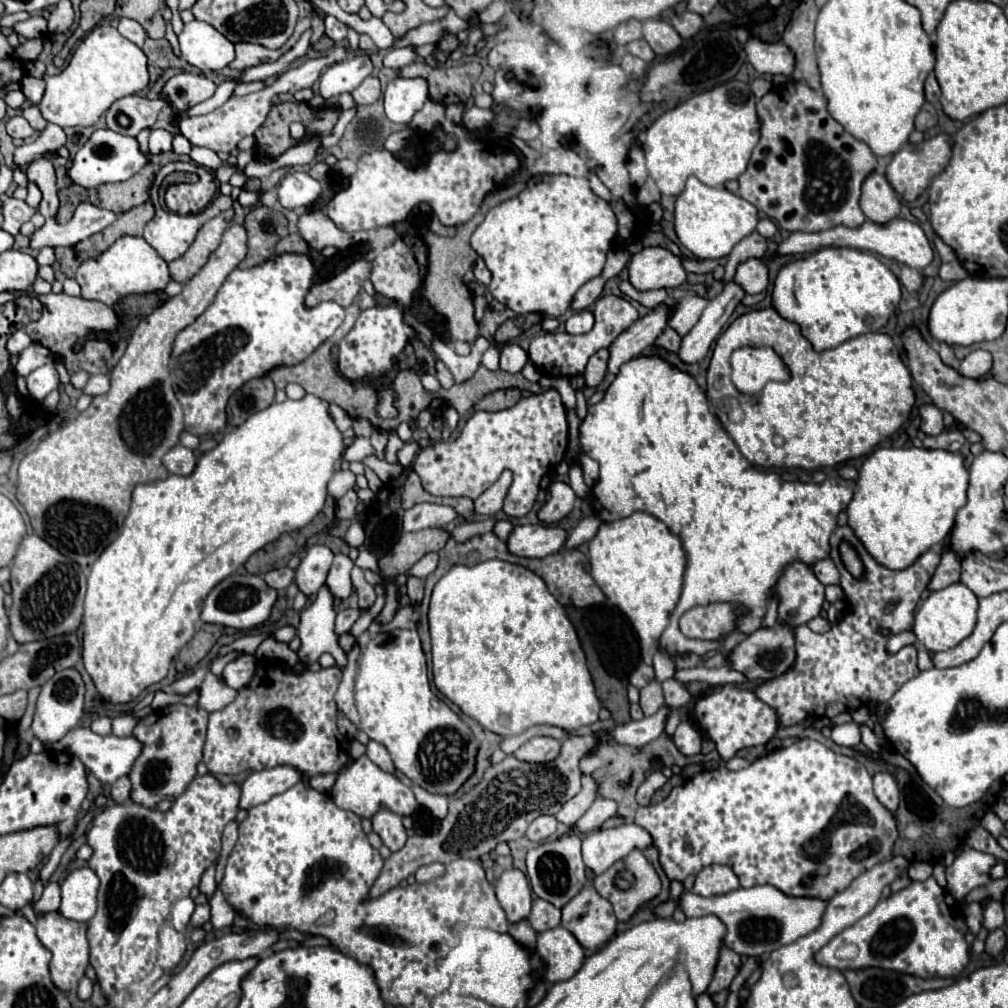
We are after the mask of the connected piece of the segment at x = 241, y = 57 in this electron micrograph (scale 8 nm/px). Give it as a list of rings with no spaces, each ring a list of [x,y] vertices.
[[[238,42],[236,44],[236,58],[230,62],[230,68],[236,70],[244,70],[262,62],[274,62],[280,58],[280,50],[268,50],[264,46],[258,44],[250,44],[250,42]]]

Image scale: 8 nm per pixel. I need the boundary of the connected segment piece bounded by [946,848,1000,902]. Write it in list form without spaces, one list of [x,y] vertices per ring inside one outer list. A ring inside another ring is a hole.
[[[966,848],[946,870],[948,878],[948,892],[962,902],[966,894],[978,886],[988,884],[990,878],[990,868],[996,866],[1000,860],[992,854],[978,852],[974,848]]]

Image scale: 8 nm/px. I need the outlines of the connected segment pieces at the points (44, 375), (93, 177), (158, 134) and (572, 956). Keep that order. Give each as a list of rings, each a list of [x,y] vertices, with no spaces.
[[[46,364],[46,366],[40,366],[38,370],[30,372],[26,376],[26,384],[28,384],[28,392],[32,398],[44,400],[52,390],[56,390],[60,386],[60,380],[58,380],[56,368],[52,364]]]
[[[106,128],[106,130],[96,130],[90,136],[90,140],[76,152],[68,176],[74,180],[74,184],[80,184],[84,188],[96,188],[108,182],[124,182],[132,178],[136,172],[140,172],[146,166],[146,162],[148,162],[148,154],[140,150],[136,138]]]
[[[156,128],[150,134],[150,154],[160,154],[160,152],[168,152],[172,150],[172,134],[168,130]]]
[[[562,926],[540,932],[536,942],[536,952],[546,964],[544,980],[548,982],[560,982],[560,980],[572,978],[580,970],[586,958],[584,948]]]

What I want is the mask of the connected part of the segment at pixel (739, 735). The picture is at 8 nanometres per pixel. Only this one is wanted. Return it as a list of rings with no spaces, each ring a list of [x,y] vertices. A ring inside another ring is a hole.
[[[738,684],[714,686],[708,694],[700,696],[692,708],[692,720],[694,726],[716,744],[724,760],[730,760],[738,750],[766,744],[780,728],[776,710],[766,706],[754,690],[740,690]]]

